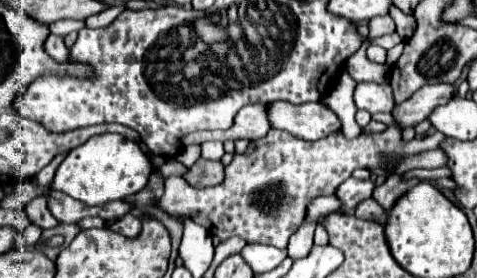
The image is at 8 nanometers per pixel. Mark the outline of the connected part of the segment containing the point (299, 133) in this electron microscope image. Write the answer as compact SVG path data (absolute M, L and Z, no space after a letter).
M285 101L267 103L267 115L273 129L285 129L295 137L317 141L341 129L339 117L323 103L293 105Z

